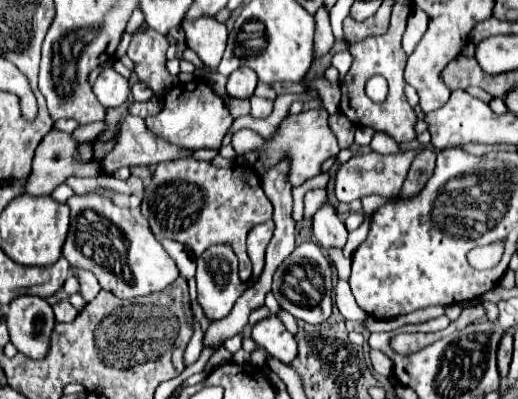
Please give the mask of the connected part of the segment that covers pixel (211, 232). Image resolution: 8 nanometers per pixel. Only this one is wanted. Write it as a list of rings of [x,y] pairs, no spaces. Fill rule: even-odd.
[[[194,158],[182,162],[160,162],[146,184],[142,198],[142,216],[148,220],[156,238],[170,238],[188,246],[194,256],[200,256],[208,246],[228,242],[240,260],[240,278],[246,282],[252,276],[252,262],[246,254],[246,236],[256,226],[272,218],[260,176],[254,166],[240,164],[216,168],[212,162]]]

